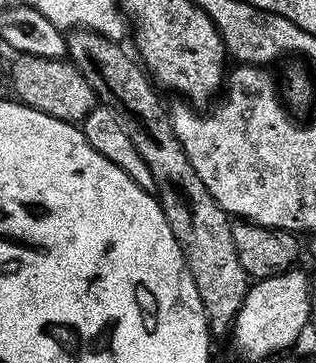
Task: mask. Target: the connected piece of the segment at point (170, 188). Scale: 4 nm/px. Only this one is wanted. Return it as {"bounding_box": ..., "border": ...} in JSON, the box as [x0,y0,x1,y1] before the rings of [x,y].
{"bounding_box":[66,29,251,328],"border":[[[74,29],[66,35],[66,55],[70,62],[78,66],[80,73],[84,73],[88,85],[92,85],[95,100],[101,106],[114,110],[115,119],[119,119],[126,128],[128,141],[136,145],[136,153],[140,153],[144,165],[148,165],[152,173],[156,195],[162,204],[162,212],[176,241],[181,245],[182,252],[186,255],[186,266],[192,273],[192,281],[196,281],[196,289],[200,293],[200,301],[206,311],[207,320],[215,328],[226,326],[229,328],[239,315],[242,302],[251,285],[244,265],[240,265],[240,257],[236,253],[236,241],[232,241],[231,216],[227,215],[226,210],[214,200],[212,193],[208,193],[204,181],[196,177],[196,169],[192,169],[170,124],[167,104],[165,102],[162,104],[162,99],[158,96],[159,88],[152,82],[143,64],[131,52],[130,56],[122,46],[121,42],[97,35],[94,31]]]}

